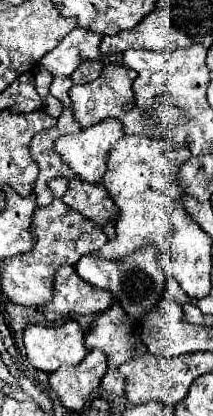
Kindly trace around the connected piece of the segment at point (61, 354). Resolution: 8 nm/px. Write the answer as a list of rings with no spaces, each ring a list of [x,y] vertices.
[[[66,321],[60,327],[28,325],[24,331],[28,361],[46,373],[62,365],[78,365],[88,349],[84,347],[84,329],[78,321]]]

